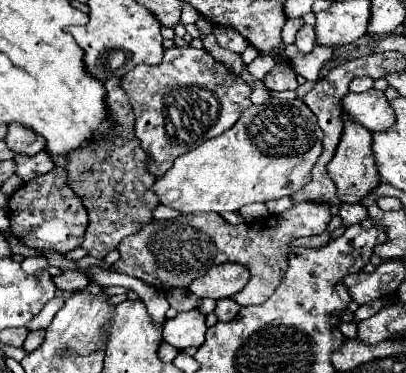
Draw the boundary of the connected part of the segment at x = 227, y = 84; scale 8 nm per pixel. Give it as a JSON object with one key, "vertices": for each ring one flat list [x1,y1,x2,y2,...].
{"vertices":[[172,46,164,50,164,60,156,66,138,64,122,78,122,90,126,92,134,114,136,114,136,138,148,154,148,170,156,176,162,176,180,154,200,146,202,142,220,136,242,116,244,110,252,106,250,94,252,88,236,74,232,74,224,64,216,62,204,48,196,50,192,46]]}

